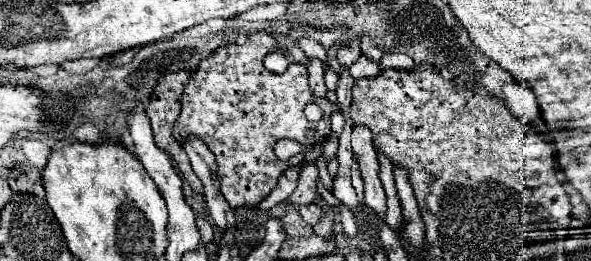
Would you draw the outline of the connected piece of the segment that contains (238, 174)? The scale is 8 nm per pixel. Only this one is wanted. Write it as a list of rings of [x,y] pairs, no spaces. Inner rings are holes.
[[[254,32],[244,44],[224,46],[202,60],[182,94],[182,112],[172,128],[172,136],[180,146],[188,136],[196,136],[214,152],[220,192],[232,208],[258,206],[286,168],[304,162],[304,154],[288,160],[276,158],[274,144],[280,138],[290,138],[304,146],[322,142],[330,132],[328,116],[332,110],[338,110],[338,104],[332,104],[328,98],[312,96],[304,66],[292,62],[284,74],[268,72],[262,60],[274,50],[274,38],[266,32]],[[308,102],[316,102],[322,108],[324,116],[320,122],[306,120],[304,106]],[[308,130],[314,132],[314,138],[308,136]]]

